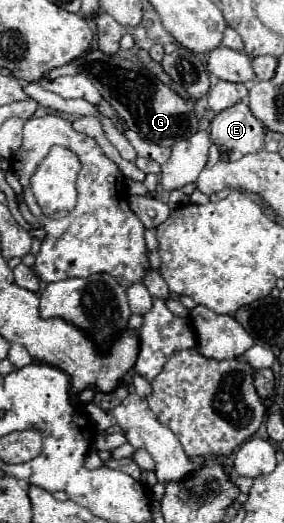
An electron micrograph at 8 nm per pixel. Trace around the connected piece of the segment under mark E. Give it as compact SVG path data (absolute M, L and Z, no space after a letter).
M241 101L215 115L209 129L213 143L219 147L219 151L227 151L231 161L257 153L265 147L265 127L251 113L247 101Z

